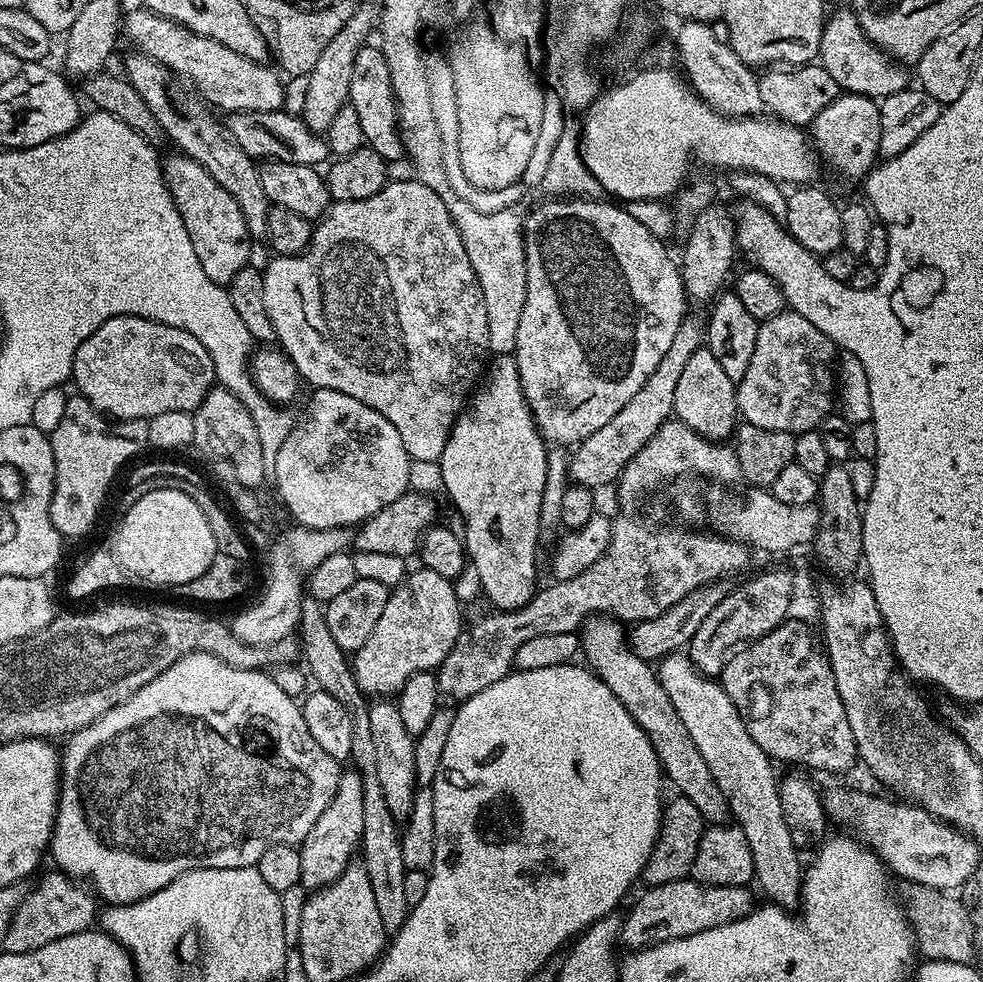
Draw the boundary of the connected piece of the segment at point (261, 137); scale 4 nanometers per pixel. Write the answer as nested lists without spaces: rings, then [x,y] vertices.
[[[285,110],[234,112],[227,117],[227,120],[228,135],[235,138],[238,146],[242,146],[242,150],[246,150],[246,154],[257,162],[277,160],[291,164],[320,166],[320,163],[323,165],[329,159],[327,139],[321,133],[311,132],[299,115],[292,115]]]

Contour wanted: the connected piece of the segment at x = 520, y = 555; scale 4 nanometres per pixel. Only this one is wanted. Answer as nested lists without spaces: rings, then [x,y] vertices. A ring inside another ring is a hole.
[[[493,355],[487,361],[482,379],[452,423],[439,463],[443,491],[464,519],[462,539],[470,564],[477,568],[481,590],[493,609],[509,612],[526,606],[538,591],[536,584],[536,543],[540,540],[540,511],[548,488],[548,451],[524,397],[515,355]]]

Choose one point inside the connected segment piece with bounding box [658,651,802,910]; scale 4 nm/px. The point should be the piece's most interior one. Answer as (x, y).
(744, 773)

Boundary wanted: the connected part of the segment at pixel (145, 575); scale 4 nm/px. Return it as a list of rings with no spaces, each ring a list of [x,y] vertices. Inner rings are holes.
[[[154,490],[153,493],[143,495],[133,505],[125,507],[122,513],[124,517],[116,528],[115,555],[123,571],[144,584],[157,584],[160,588],[172,588],[175,584],[186,586],[198,578],[198,574],[203,574],[206,566],[210,566],[212,559],[218,555],[214,534],[210,534],[210,522],[206,522],[194,498],[186,498],[186,494],[178,490]]]

